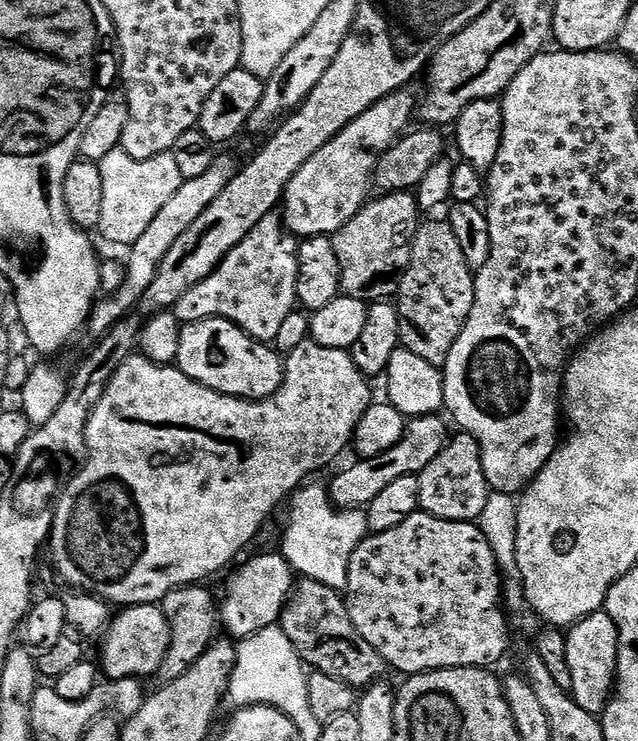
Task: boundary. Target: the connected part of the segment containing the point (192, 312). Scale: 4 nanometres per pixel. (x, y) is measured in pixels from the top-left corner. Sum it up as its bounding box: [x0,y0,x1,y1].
[174,216,298,341]

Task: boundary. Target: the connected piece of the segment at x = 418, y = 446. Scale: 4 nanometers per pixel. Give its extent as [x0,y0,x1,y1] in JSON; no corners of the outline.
[330,414,450,510]

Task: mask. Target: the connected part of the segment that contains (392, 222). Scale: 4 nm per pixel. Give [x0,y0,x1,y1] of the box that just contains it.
[332,191,422,302]

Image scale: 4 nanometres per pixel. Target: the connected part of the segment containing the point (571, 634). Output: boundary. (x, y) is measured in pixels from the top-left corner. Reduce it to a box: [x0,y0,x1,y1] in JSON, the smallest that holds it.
[566,610,618,717]

